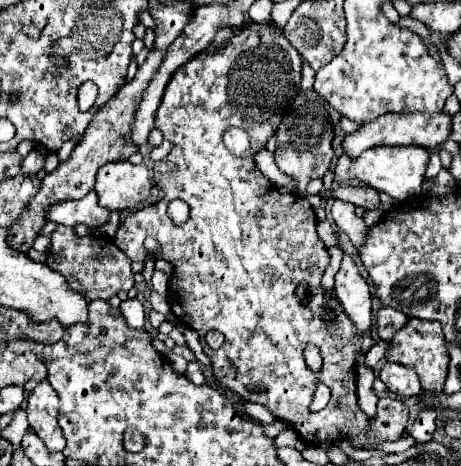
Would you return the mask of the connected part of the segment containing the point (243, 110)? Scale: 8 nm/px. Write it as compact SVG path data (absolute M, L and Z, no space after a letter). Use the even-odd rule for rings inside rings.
M255 23L251 27L237 29L223 49L203 51L183 65L169 81L163 101L155 113L155 129L159 129L163 137L173 143L171 153L153 167L153 183L163 189L165 197L147 209L127 215L113 241L127 257L131 257L131 261L155 261L161 257L173 263L175 273L171 275L167 291L171 313L199 333L203 351L211 359L213 373L221 385L227 385L245 401L267 407L273 415L277 415L277 419L299 431L299 435L311 445L349 439L353 447L373 447L381 441L401 439L409 420L409 409L395 397L379 401L377 419L373 421L369 421L359 409L355 395L355 355L361 347L363 353L367 353L373 339L369 333L359 337L341 305L337 301L327 301L319 287L329 265L329 253L317 237L315 211L309 201L301 195L273 195L275 185L263 177L253 161L257 149L265 147L267 137L275 133L279 121L283 119L287 105L291 105L299 93L301 63L301 55L283 37L281 29ZM173 199L181 199L189 205L189 219L183 225L175 225L167 215L167 205ZM145 237L153 237L161 243L161 251L155 257L145 253ZM301 281L307 281L311 289L307 307L301 307L295 295ZM211 329L225 335L225 343L219 351L205 345L205 333ZM307 343L321 349L323 369L319 375L311 373L305 365L303 349ZM317 381L331 389L331 401L323 411L309 413ZM255 383L263 383L267 393L253 393L249 385Z

